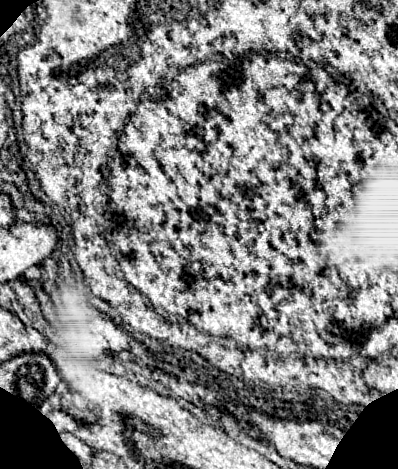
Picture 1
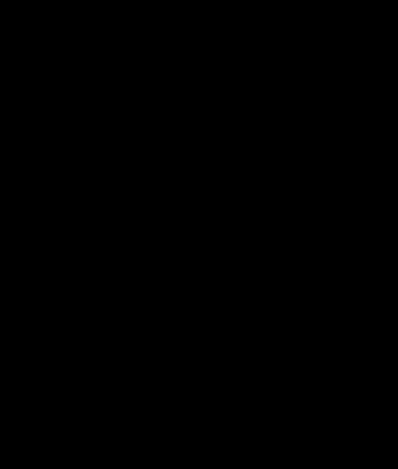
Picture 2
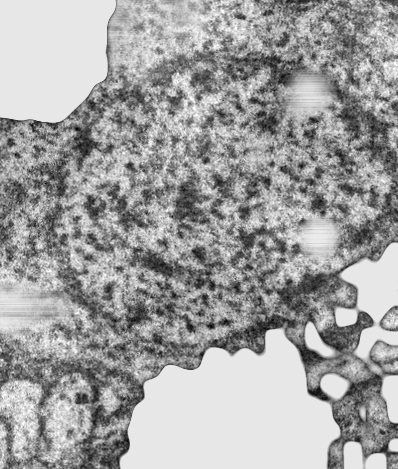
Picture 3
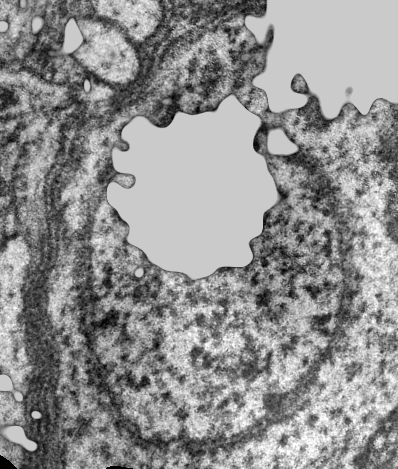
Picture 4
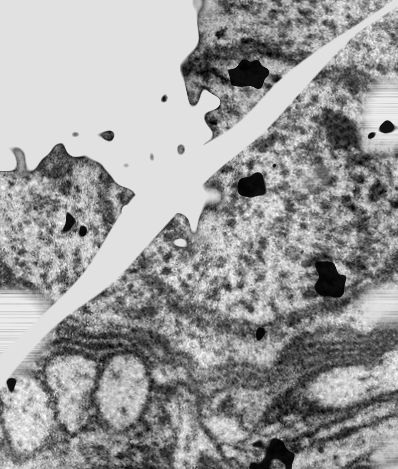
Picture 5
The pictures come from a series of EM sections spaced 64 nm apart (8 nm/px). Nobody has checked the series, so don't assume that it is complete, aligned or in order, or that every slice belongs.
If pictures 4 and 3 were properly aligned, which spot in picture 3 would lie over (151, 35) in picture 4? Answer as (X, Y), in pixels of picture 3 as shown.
(32, 376)

